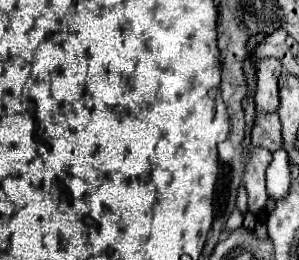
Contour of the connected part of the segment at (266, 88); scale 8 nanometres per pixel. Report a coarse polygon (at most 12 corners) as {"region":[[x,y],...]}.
{"region":[[260,60],[256,112],[276,112],[280,60]]}

